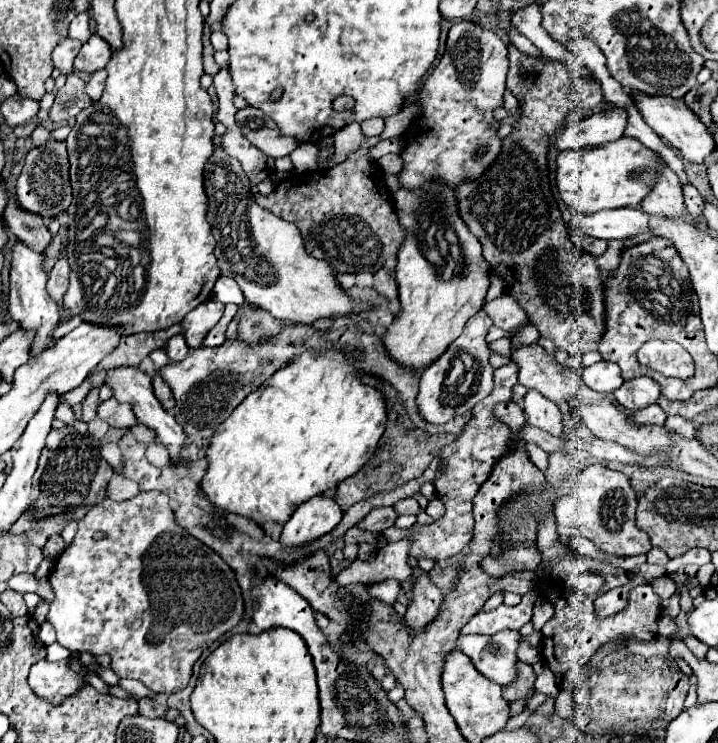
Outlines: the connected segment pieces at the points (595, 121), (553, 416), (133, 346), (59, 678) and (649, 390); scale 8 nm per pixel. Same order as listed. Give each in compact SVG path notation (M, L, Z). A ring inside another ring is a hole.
M607 109L595 113L587 119L575 121L557 135L555 147L559 151L567 149L583 149L583 147L597 147L609 141L617 141L623 137L627 125L627 113L623 109Z
M529 391L523 397L523 413L529 425L539 427L555 437L561 435L561 413L557 411L557 405L545 399L539 391Z
M173 325L165 331L155 331L155 333L137 333L137 335L129 335L123 337L117 345L117 349L107 355L99 365L97 371L109 369L109 367L127 367L127 365L139 365L151 351L155 349L165 349L165 343L173 337L173 335L183 335L183 327L181 325Z
M47 659L37 661L29 673L29 685L37 697L47 699L51 705L61 705L69 695L81 691L87 683L85 673L97 673L97 667L83 667L83 671L73 671L69 659L59 663L49 663Z
M637 377L637 379L627 379L613 395L623 409L637 411L653 405L659 399L661 389L651 377Z

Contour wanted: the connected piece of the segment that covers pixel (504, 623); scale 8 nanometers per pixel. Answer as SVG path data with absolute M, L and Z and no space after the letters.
M531 591L523 597L523 601L515 607L499 605L493 611L479 611L471 617L467 625L463 625L463 635L495 635L501 629L521 629L525 623L531 621L531 609L537 595Z

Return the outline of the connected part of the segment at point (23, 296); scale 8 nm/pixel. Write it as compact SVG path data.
M15 241L15 245L13 245L13 259L11 259L11 271L9 271L9 283L11 283L11 285L9 285L9 289L11 289L11 317L13 317L15 321L19 321L21 327L37 331L29 355L39 355L45 347L51 347L51 345L53 345L51 333L53 333L53 329L59 325L59 307L57 307L57 303L51 299L51 295L47 293L47 289L45 289L47 279L49 279L49 275L43 271L43 255L37 255L37 253L31 251L25 243Z

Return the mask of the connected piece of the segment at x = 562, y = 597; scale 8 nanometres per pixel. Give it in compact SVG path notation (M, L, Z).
M549 581L545 587L553 607L555 615L543 625L543 657L545 665L555 673L557 685L563 687L563 679L571 669L583 667L591 655L603 647L605 643L619 641L619 639L637 639L637 641L651 641L657 635L657 619L661 615L661 599L653 593L651 585L639 585L633 591L629 591L629 605L621 613L609 619L597 619L593 611L593 597L581 595L581 593L569 593L571 589L565 589L563 585L555 585Z

